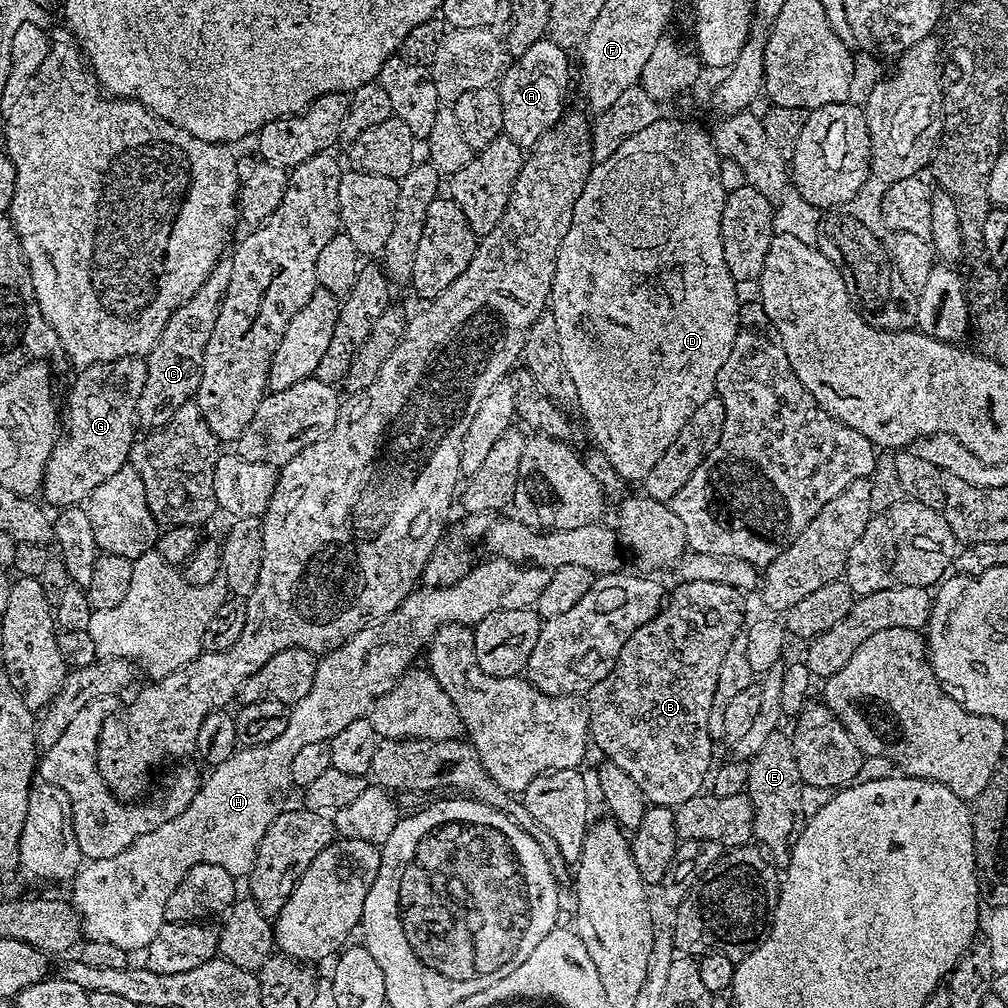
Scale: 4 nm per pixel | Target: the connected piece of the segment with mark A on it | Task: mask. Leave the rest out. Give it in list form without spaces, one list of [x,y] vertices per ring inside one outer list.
[[[547,38],[534,42],[515,62],[503,69],[498,81],[502,98],[503,135],[515,142],[519,148],[531,150],[541,138],[565,115],[564,99],[568,96],[568,56]]]

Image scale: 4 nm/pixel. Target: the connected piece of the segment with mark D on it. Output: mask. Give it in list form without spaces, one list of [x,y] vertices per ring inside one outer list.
[[[699,125],[688,128],[688,134],[676,134],[674,146],[660,144],[634,144],[622,146],[610,154],[610,158],[593,163],[592,173],[584,181],[584,189],[574,206],[574,218],[570,230],[566,230],[566,238],[560,247],[558,262],[554,270],[552,295],[550,297],[550,314],[554,318],[554,326],[558,326],[558,346],[562,346],[562,362],[574,378],[574,390],[578,390],[578,412],[584,415],[592,436],[596,439],[599,451],[610,458],[610,466],[622,474],[625,481],[643,481],[650,470],[654,470],[654,462],[666,454],[670,442],[678,438],[678,433],[694,410],[706,402],[706,398],[714,395],[718,370],[730,358],[730,350],[734,346],[736,331],[740,325],[741,297],[736,297],[738,285],[732,279],[726,266],[726,258],[722,254],[722,238],[720,237],[720,219],[726,195],[724,180],[720,177],[722,157],[716,145]]]

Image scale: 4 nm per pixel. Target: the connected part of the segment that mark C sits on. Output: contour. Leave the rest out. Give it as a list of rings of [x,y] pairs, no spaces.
[[[222,258],[206,278],[206,282],[183,306],[179,307],[162,330],[155,346],[146,357],[146,382],[136,403],[136,422],[141,429],[159,430],[182,410],[193,403],[198,386],[202,382],[202,362],[206,342],[214,334],[214,322],[218,322],[218,310],[230,286],[232,261]]]

